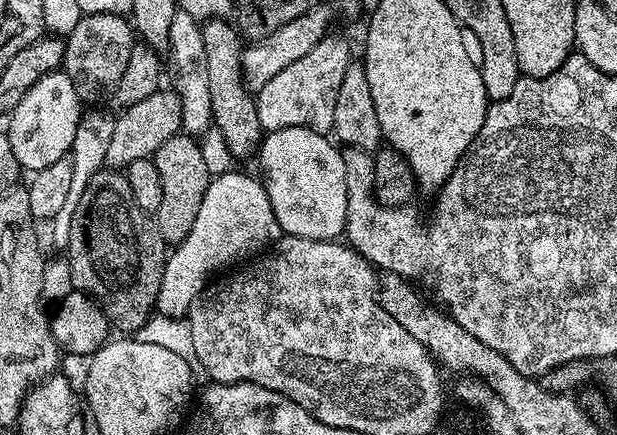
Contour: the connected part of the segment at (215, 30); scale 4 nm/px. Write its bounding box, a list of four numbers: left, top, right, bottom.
[201,18,263,160]

